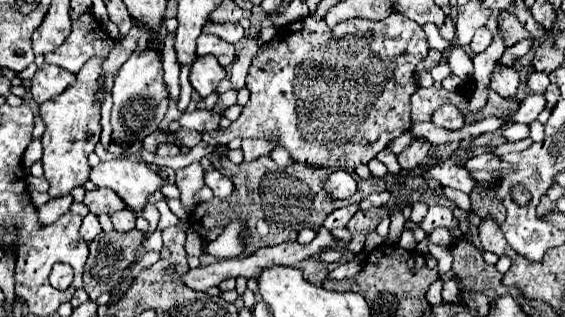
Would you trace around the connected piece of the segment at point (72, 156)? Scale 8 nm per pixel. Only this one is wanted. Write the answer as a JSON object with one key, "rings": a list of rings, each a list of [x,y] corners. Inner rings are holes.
{"rings":[[[101,59],[87,61],[83,69],[77,73],[77,81],[69,89],[65,89],[65,93],[41,105],[41,119],[45,123],[45,133],[41,137],[43,143],[41,161],[45,169],[45,179],[49,181],[47,193],[51,199],[69,195],[73,187],[79,187],[89,179],[87,155],[95,151],[95,145],[99,143],[101,135],[101,125],[99,125],[101,115],[93,97],[97,91],[99,75],[101,75]]]}

